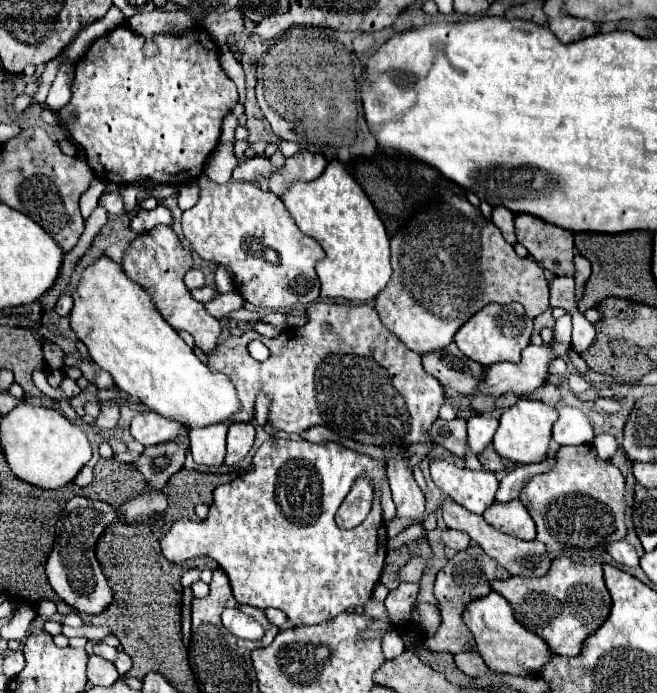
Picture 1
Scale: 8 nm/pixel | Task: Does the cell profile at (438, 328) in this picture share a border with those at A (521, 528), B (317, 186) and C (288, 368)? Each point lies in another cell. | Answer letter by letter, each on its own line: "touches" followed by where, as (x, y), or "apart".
A: apart
B: touches (391, 270)
C: touches (393, 332)

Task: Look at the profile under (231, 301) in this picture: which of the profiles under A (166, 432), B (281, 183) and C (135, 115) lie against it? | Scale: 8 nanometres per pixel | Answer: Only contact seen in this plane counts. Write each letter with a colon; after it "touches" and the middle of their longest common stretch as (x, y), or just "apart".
A: apart
B: apart
C: apart

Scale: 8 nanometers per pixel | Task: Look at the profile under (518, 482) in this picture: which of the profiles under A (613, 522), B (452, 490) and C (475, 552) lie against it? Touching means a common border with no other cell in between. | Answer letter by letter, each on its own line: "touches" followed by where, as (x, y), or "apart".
A: touches (534, 475)
B: touches (497, 492)
C: apart

